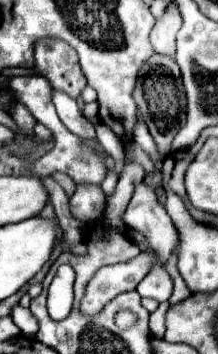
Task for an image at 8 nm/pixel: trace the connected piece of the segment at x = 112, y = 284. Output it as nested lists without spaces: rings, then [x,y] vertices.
[[[140,252],[136,258],[100,268],[100,272],[90,280],[86,288],[86,296],[82,300],[82,308],[86,314],[96,314],[110,298],[118,296],[120,292],[136,290],[138,282],[148,274],[148,266],[152,266],[152,254]]]

